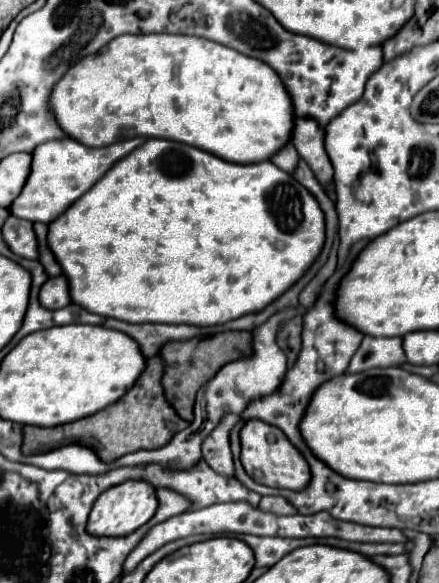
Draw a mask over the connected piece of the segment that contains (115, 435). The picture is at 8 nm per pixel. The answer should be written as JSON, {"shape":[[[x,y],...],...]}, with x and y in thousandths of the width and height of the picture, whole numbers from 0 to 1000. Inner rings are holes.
{"shape":[[[364,609],[342,612],[333,636],[314,650],[314,657],[260,695],[251,695],[205,715],[178,719],[178,722],[164,722],[150,729],[109,732],[109,736],[82,732],[82,729],[59,729],[50,777],[73,780],[73,777],[123,770],[146,760],[191,760],[196,767],[214,770],[228,780],[228,787],[237,787],[237,794],[255,794],[269,784],[301,777],[301,774],[374,767],[401,743],[424,736],[433,726],[410,719],[410,712],[401,712],[401,705],[392,705],[392,695],[378,688],[374,671],[369,671],[374,667],[369,664],[369,633],[374,633],[374,623],[364,623]]]}

